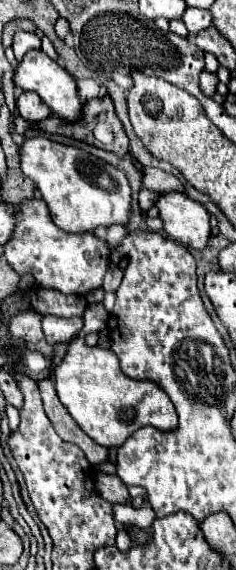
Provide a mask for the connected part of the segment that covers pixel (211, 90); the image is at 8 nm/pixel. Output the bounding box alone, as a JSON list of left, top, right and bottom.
[200,71,218,97]

